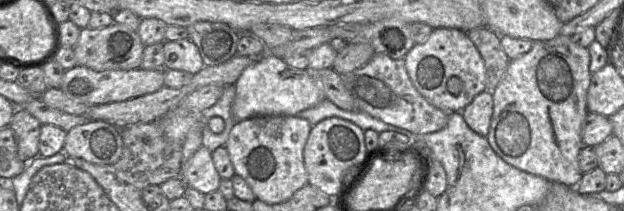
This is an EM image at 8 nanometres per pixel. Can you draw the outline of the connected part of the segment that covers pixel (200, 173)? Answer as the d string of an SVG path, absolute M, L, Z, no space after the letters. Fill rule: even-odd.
M201 146L185 165L181 163L181 178L188 187L192 187L204 195L217 191L222 178L217 172L212 152Z

